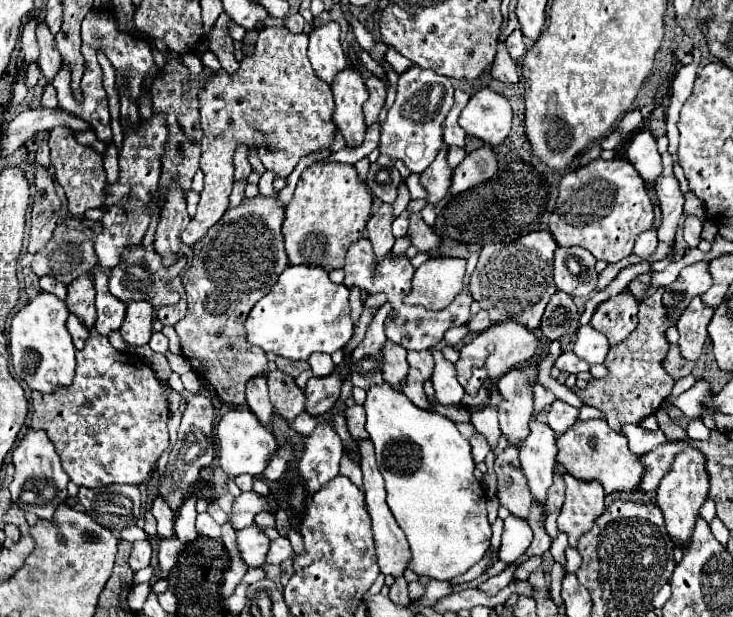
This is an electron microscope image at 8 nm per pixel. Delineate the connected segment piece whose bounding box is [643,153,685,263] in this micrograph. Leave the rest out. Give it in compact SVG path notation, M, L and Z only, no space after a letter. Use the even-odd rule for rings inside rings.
M663 153L663 173L657 179L655 191L659 195L659 207L663 211L663 223L661 223L661 229L657 229L659 245L657 245L655 253L647 259L643 259L643 261L651 261L652 263L663 259L669 253L669 249L675 241L675 231L677 231L679 217L683 215L685 197L681 193L679 181L673 175L673 157L671 157L671 153Z

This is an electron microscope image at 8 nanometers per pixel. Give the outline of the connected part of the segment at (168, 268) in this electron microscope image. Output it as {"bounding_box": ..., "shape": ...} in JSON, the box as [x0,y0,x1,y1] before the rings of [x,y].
{"bounding_box":[109,245,187,307],"shape":[[[129,245],[123,251],[123,255],[121,255],[121,263],[111,269],[109,291],[117,299],[121,299],[125,303],[131,303],[131,301],[149,301],[155,307],[173,305],[173,303],[177,303],[179,293],[171,291],[167,285],[169,285],[169,281],[179,277],[179,273],[185,267],[187,267],[187,257],[185,255],[179,255],[173,265],[165,265],[161,255],[155,251],[153,245]]]}

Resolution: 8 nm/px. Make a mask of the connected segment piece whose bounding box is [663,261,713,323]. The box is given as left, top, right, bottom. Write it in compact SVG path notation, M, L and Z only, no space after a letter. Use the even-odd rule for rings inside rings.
M701 261L695 265L683 267L679 277L663 293L663 305L669 307L665 311L671 323L675 323L685 311L685 307L689 305L689 301L697 295L703 295L709 289L709 285L713 285L709 275L709 263Z

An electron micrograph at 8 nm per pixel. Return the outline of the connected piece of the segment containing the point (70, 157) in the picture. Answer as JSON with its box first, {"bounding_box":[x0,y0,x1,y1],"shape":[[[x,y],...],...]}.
{"bounding_box":[49,127,109,217],"shape":[[[55,127],[49,131],[49,149],[51,149],[51,163],[55,167],[55,179],[65,189],[69,211],[81,217],[87,209],[101,207],[107,199],[107,185],[109,185],[105,179],[103,157],[91,147],[79,145],[67,127]]]}

